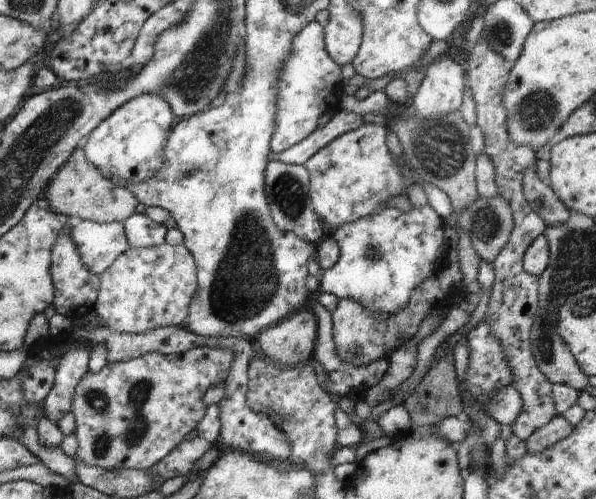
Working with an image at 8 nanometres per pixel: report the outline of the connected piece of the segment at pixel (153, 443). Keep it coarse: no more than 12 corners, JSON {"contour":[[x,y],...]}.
{"contour":[[221,348],[107,362],[74,389],[75,458],[146,470],[227,380]]}

